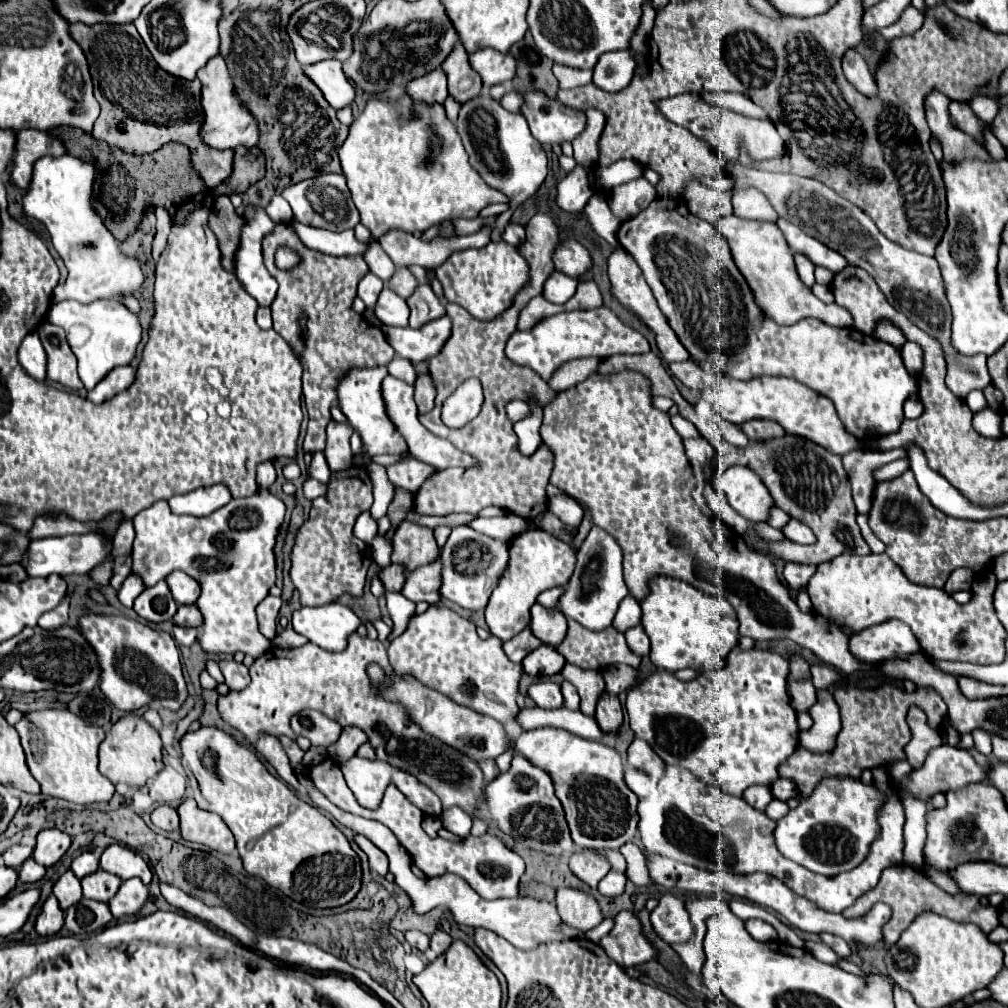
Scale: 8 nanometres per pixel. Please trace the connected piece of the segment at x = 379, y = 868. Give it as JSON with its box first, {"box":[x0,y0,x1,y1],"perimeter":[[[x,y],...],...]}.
{"box":[354,834,388,876],"perimeter":[[[354,834],[354,842],[366,852],[366,856],[370,860],[370,868],[376,870],[380,876],[386,876],[386,872],[388,872],[388,858],[386,858],[386,854],[380,848],[376,848],[368,838],[364,838],[360,834]]]}

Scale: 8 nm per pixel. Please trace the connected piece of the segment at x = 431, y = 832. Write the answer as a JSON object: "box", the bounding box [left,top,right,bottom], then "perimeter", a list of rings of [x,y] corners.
{"box":[422,815,442,837],"perimeter":[[[426,815],[422,822],[422,828],[430,837],[438,836],[438,830],[442,828],[439,817]]]}

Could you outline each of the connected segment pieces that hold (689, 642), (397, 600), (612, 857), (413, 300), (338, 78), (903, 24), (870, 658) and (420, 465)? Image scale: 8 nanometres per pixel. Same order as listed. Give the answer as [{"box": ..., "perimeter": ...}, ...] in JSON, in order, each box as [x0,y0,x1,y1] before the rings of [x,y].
[{"box":[640,576,738,672],"perimeter":[[[670,576],[650,578],[648,588],[650,592],[648,596],[644,596],[644,600],[640,600],[640,606],[642,606],[642,626],[650,638],[650,660],[658,668],[664,668],[668,672],[674,672],[680,668],[692,668],[698,672],[706,672],[712,668],[720,670],[722,666],[726,666],[726,658],[730,650],[736,648],[738,644],[738,618],[730,602],[718,596],[710,596],[702,590],[698,592],[688,582],[682,582]]]},{"box":[384,592,416,644],"perimeter":[[[384,592],[386,596],[386,606],[388,606],[388,614],[390,618],[394,620],[394,632],[392,636],[388,638],[386,644],[390,644],[396,636],[400,636],[406,626],[408,626],[408,620],[414,616],[416,612],[416,602],[410,602],[406,596],[402,596],[400,592]]]},{"box":[602,850,626,872],"perimeter":[[[602,850],[602,852],[606,854],[606,858],[610,860],[610,864],[612,864],[612,868],[614,868],[614,870],[620,870],[620,872],[624,872],[624,870],[626,870],[624,856],[622,856],[618,850]]]},{"box":[408,266,446,328],"perimeter":[[[410,266],[410,270],[420,280],[418,290],[408,300],[408,306],[410,306],[410,322],[412,322],[412,328],[420,328],[426,322],[432,322],[436,318],[442,318],[446,314],[446,308],[440,304],[440,300],[432,292],[424,268],[422,266]]]},{"box":[304,60,356,110],"perimeter":[[[322,60],[316,64],[304,66],[304,72],[322,90],[324,98],[336,110],[346,108],[354,102],[356,86],[346,78],[340,60]]]},{"box":[878,4,924,40],"perimeter":[[[912,4],[908,5],[908,8],[904,10],[904,14],[900,16],[900,20],[892,26],[886,26],[886,28],[880,28],[878,34],[884,38],[884,40],[894,40],[898,36],[904,36],[904,34],[914,34],[924,22],[924,14],[918,12]]]},{"box":[850,620,920,664],"perimeter":[[[888,620],[878,626],[870,626],[850,638],[850,650],[860,660],[874,664],[888,658],[906,658],[920,650],[912,630],[900,620]]]},{"box":[388,458,438,494],"perimeter":[[[416,458],[388,466],[390,482],[410,490],[412,494],[416,494],[420,486],[426,482],[426,478],[430,478],[430,474],[434,472],[438,472],[434,466],[426,466],[426,462],[418,462]]]}]

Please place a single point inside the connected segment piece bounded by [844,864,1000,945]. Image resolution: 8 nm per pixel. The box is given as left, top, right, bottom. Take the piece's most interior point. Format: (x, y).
(907, 892)

